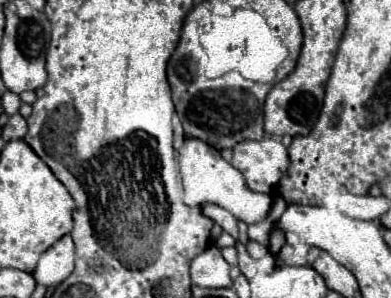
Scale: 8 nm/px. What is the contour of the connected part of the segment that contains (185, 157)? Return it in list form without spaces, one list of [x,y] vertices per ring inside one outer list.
[[[184,139],[180,151],[178,151],[178,163],[180,163],[180,175],[184,183],[184,203],[186,205],[220,205],[228,209],[238,221],[244,223],[258,223],[262,221],[272,205],[272,197],[266,193],[254,193],[246,189],[244,177],[238,169],[234,169],[228,161],[222,159],[218,149],[212,145],[200,141],[200,139]]]

